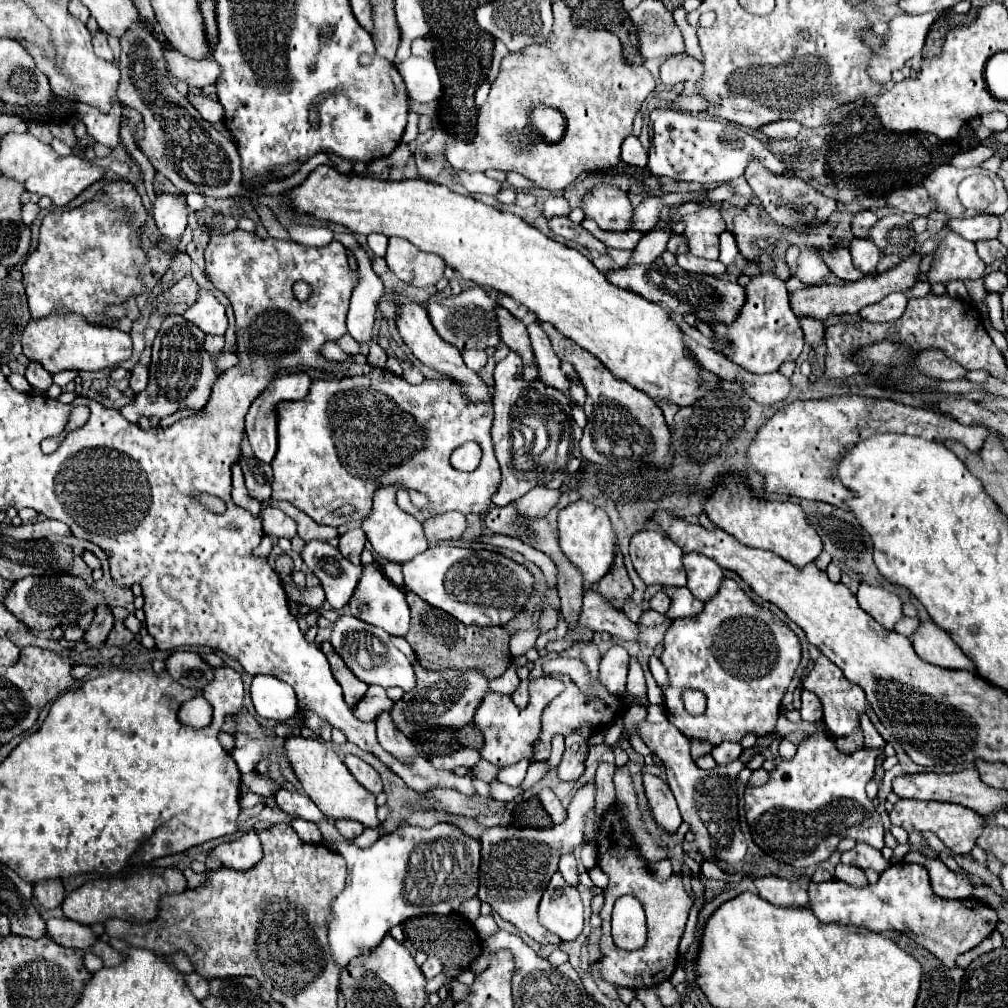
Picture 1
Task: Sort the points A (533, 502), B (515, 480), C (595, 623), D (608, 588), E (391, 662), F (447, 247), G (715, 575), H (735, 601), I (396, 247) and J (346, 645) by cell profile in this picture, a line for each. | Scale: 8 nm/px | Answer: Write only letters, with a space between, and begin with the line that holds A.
A
B
C
D
E J
F
G
H
I

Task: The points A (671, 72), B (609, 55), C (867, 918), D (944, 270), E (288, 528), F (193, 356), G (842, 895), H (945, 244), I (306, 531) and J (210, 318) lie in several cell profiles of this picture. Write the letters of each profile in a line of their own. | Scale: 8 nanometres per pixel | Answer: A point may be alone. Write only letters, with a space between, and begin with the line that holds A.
A
B
C G
D H
E
F
I
J

